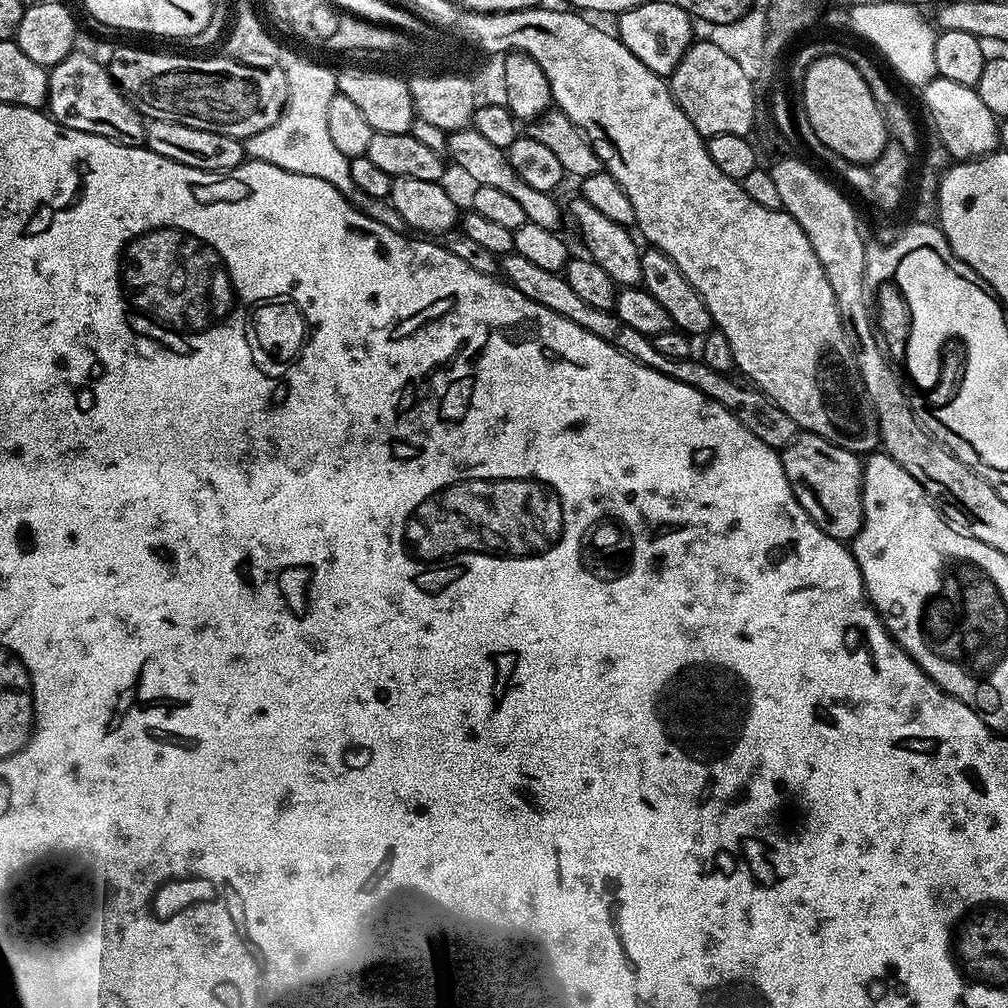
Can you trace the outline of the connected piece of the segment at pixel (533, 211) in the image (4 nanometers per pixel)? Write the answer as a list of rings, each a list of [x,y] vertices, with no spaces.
[[[471,126],[459,128],[457,132],[449,132],[447,137],[447,159],[451,163],[453,160],[473,180],[471,182],[473,185],[495,186],[496,189],[503,190],[505,194],[510,194],[510,198],[515,198],[521,204],[522,210],[526,210],[526,218],[530,224],[546,226],[553,230],[561,227],[559,224],[562,208],[561,205],[560,208],[556,205],[557,197],[551,192],[534,190],[534,186],[526,186],[526,182],[522,182],[522,178],[518,178],[518,174],[514,174],[514,166],[510,166],[505,149],[494,146],[488,139],[482,138],[482,134],[478,134],[478,130]]]

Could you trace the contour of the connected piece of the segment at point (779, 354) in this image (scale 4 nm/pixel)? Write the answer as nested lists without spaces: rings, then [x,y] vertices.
[[[572,10],[572,84],[552,84],[552,98],[555,107],[565,112],[567,116],[582,129],[592,148],[598,154],[603,171],[609,172],[622,186],[626,198],[630,198],[630,206],[634,206],[635,227],[640,228],[639,235],[648,239],[651,247],[662,250],[682,270],[682,274],[698,290],[698,294],[706,302],[706,306],[712,315],[713,325],[726,334],[732,351],[732,363],[747,379],[751,380],[757,388],[770,397],[773,402],[790,418],[794,418],[797,429],[805,432],[813,432],[846,450],[857,454],[871,454],[881,447],[880,431],[876,421],[876,413],[872,411],[872,405],[868,402],[868,395],[864,392],[864,383],[860,377],[860,371],[852,355],[852,348],[844,336],[842,322],[839,320],[838,306],[835,305],[834,291],[830,288],[826,274],[807,240],[802,226],[795,221],[790,213],[780,208],[767,208],[758,206],[750,194],[746,194],[743,183],[738,180],[726,178],[718,166],[714,166],[714,158],[710,158],[705,137],[693,126],[690,118],[676,104],[672,97],[672,89],[666,83],[665,77],[654,74],[626,46],[620,41],[620,37],[611,31],[603,32],[596,24],[591,24],[587,15]]]

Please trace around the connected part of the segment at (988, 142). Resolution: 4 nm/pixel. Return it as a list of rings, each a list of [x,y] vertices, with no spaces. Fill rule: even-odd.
[[[936,76],[923,85],[924,108],[936,127],[939,143],[948,151],[953,161],[972,160],[997,151],[1000,142],[998,117],[982,102],[975,88],[962,86],[962,82],[950,82],[950,78]]]

